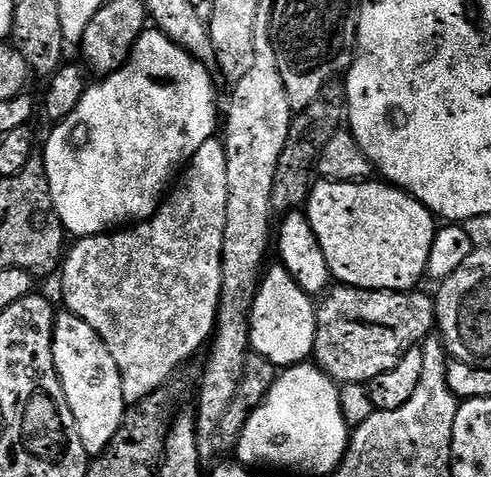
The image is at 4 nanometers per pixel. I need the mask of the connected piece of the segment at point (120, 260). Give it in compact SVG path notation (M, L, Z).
M217 136L208 138L180 171L176 182L164 195L157 211L144 222L116 232L77 238L74 246L72 243L68 247L59 270L64 309L79 316L79 320L87 320L87 324L99 332L103 344L107 344L107 352L111 352L115 364L119 364L123 396L129 404L143 400L166 385L169 377L201 345L202 349L212 339L217 325L223 276L223 224L227 224L227 152L224 141Z

